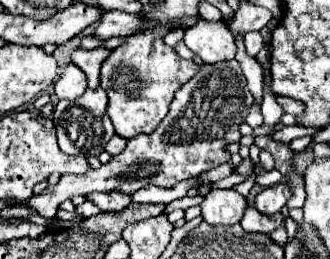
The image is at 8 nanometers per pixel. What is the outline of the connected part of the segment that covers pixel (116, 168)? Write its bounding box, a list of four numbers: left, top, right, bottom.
[22,61,254,219]

